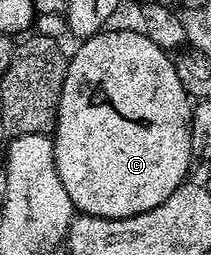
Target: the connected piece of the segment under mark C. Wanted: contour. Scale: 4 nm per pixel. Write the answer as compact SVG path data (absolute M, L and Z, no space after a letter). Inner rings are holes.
M106 28L99 34L92 34L90 38L84 39L81 46L68 59L69 67L63 80L63 92L59 96L59 108L57 109L57 124L51 131L53 140L53 155L55 156L55 168L59 172L59 180L63 180L63 188L67 188L67 196L71 196L71 204L74 211L81 214L90 214L96 218L126 218L135 216L139 212L147 212L175 188L179 188L186 181L185 173L189 170L189 162L194 161L191 152L191 116L193 115L193 102L180 83L179 74L176 71L175 61L159 44L155 44L144 32L137 30L113 30Z

